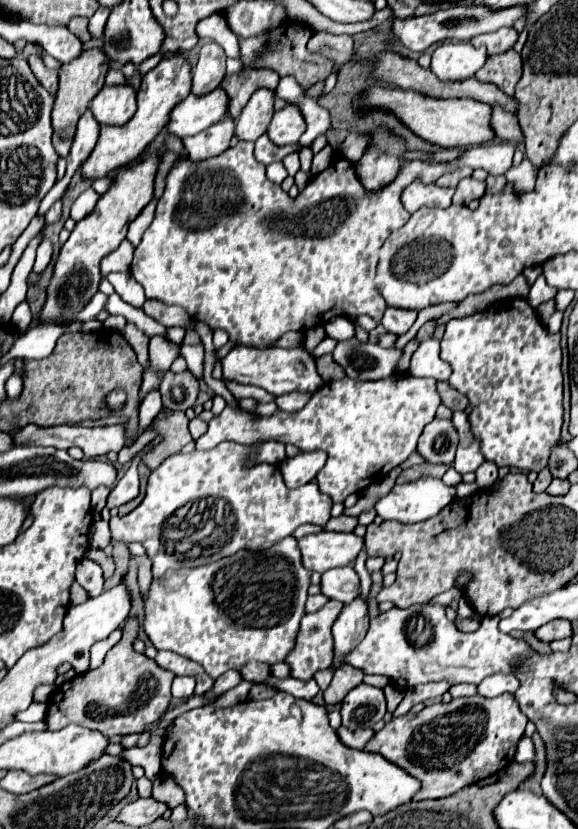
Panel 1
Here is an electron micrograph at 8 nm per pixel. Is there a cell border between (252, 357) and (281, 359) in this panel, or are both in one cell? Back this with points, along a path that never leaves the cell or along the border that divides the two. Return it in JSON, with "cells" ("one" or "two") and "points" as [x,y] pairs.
{"cells":"one","points":[[265,352]]}

